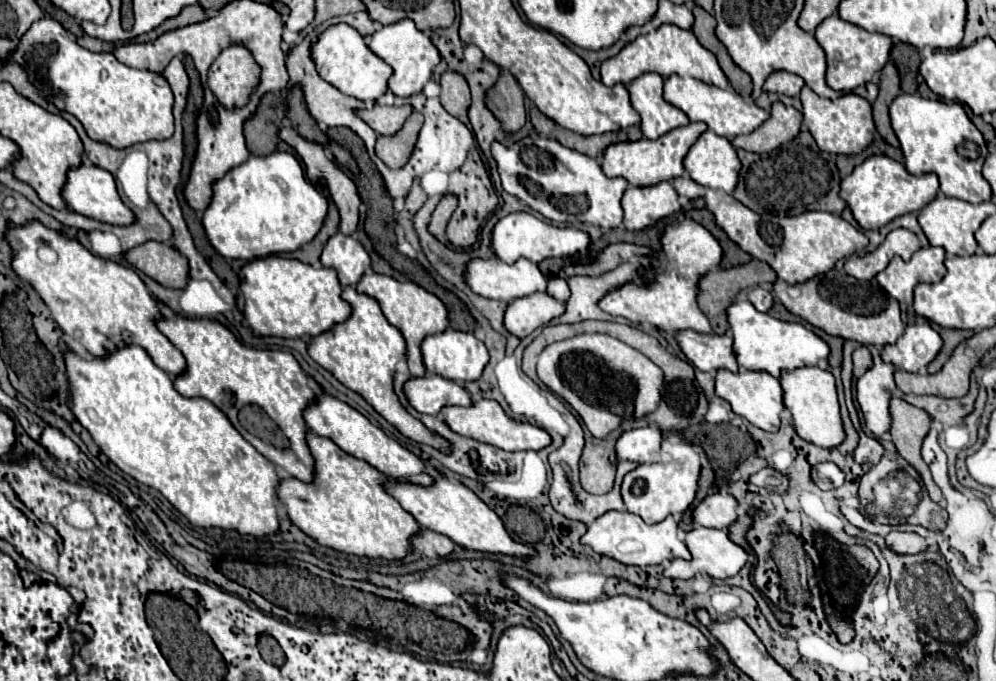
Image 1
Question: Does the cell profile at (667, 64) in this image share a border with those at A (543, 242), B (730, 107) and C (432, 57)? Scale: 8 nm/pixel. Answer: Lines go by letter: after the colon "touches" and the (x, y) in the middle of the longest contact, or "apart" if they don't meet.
A: apart
B: touches (697, 79)
C: apart

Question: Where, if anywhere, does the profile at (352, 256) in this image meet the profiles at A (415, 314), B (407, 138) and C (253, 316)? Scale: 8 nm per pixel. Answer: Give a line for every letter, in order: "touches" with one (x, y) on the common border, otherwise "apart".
A: touches (362, 277)
B: apart
C: touches (336, 274)

